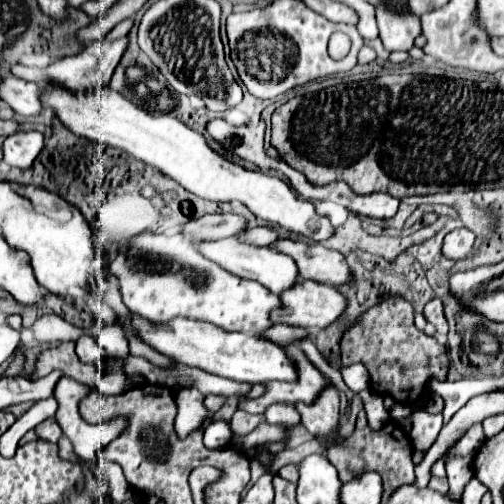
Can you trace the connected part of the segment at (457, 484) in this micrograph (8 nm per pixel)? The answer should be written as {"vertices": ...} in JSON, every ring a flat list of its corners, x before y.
{"vertices":[[452,447,444,453,444,463,446,463,446,475,450,481,450,497,460,499,462,497,462,487,472,479,472,457,456,457,450,455]]}

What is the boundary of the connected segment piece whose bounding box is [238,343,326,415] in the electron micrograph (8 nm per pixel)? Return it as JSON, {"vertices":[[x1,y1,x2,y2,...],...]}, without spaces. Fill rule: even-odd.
{"vertices":[[286,343,286,345,282,345,282,349,288,355,288,359,294,361,298,379,292,383,266,381,264,383,266,391,258,399,240,399,238,409,244,409,244,411,254,413,254,415,262,415,270,403,276,403,276,401,284,401,290,405,298,403,298,401,310,403,310,399,314,399,314,395,318,395,318,391,322,391,322,387,326,385,326,379,306,359,306,355,294,343]]}

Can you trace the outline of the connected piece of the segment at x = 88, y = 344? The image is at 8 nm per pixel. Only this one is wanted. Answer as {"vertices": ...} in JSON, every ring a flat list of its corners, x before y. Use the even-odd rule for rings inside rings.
{"vertices":[[80,335,76,341,76,355,84,363,100,363,104,357,104,351,92,335]]}

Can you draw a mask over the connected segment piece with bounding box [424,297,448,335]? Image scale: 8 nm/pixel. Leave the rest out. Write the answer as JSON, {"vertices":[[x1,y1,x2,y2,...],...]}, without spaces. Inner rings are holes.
{"vertices":[[434,297,434,299,430,299,430,301,426,303,426,307,424,307,424,317,426,317,442,335,448,333,448,323,446,323,446,319,444,319,442,301,440,301,438,297]]}

